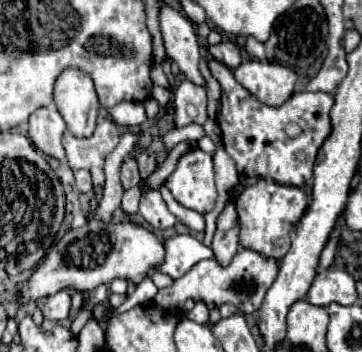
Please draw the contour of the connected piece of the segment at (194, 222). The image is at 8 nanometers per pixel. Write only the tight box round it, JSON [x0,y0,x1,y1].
[159,183,205,233]

